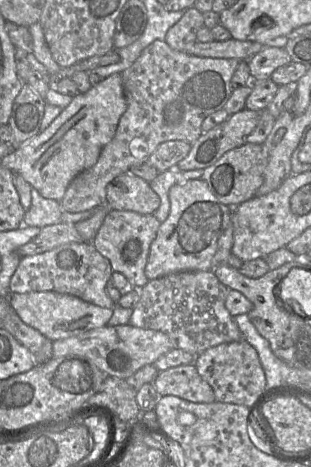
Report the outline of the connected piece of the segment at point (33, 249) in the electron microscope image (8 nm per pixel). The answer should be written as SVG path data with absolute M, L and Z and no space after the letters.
M60 222L41 228L40 233L18 249L21 257L36 255L67 243L84 242L74 224Z

